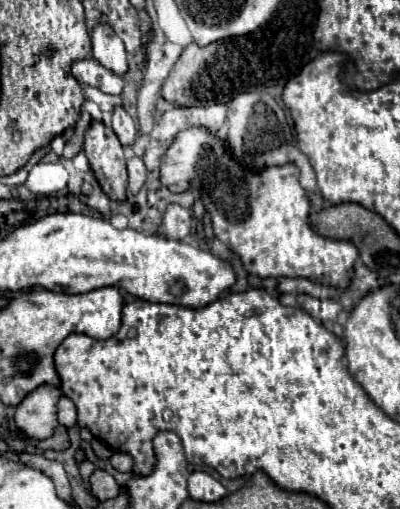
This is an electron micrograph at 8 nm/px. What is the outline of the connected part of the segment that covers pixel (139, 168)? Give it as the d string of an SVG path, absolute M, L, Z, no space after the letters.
M130 157L128 159L128 177L130 177L128 193L136 195L146 181L146 167L144 167L144 161L140 157Z

